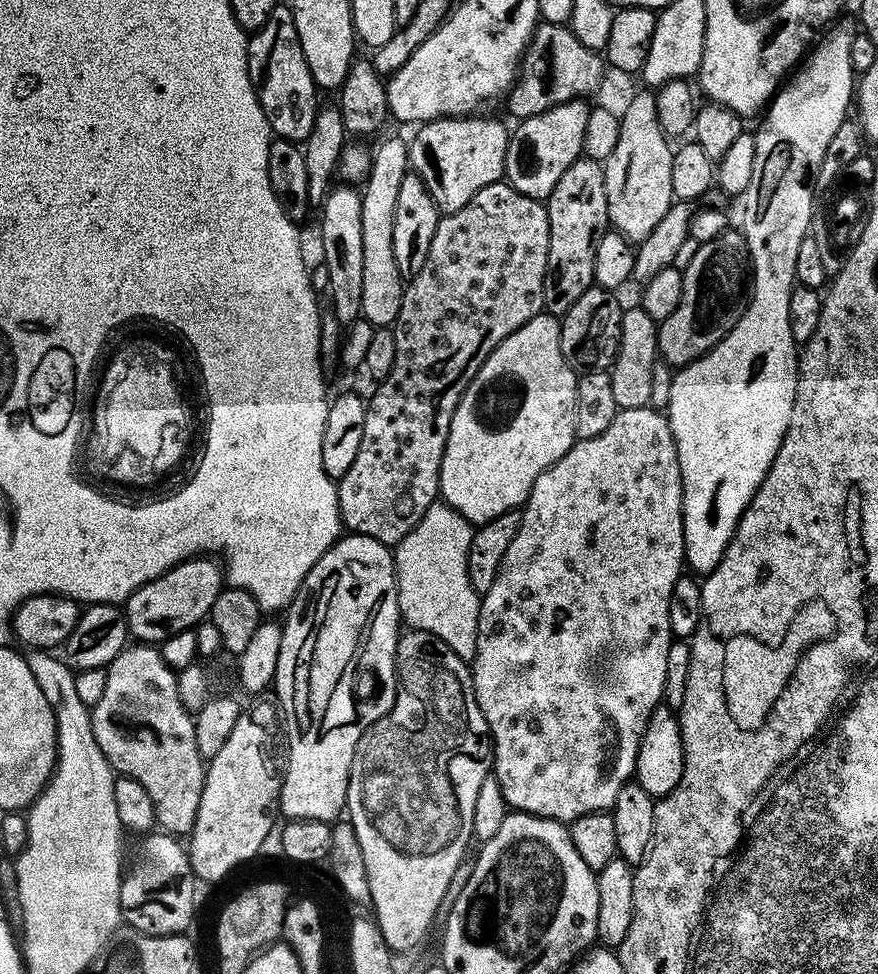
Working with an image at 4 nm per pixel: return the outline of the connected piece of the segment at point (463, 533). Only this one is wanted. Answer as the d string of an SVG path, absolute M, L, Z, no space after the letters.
M437 502L430 506L430 510L426 510L418 526L410 530L410 534L406 534L406 538L394 548L396 593L403 623L442 638L442 642L449 644L463 660L469 662L476 656L477 622L481 601L481 597L470 586L466 570L466 554L473 531L473 525L469 524L466 518L462 518L462 514L455 512L449 504Z

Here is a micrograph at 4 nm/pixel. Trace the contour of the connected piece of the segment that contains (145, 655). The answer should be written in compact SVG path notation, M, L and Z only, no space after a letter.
M143 642L124 647L118 658L108 665L106 691L96 704L91 705L90 711L94 738L113 773L134 778L134 782L142 782L146 794L150 794L150 802L154 802L157 825L177 838L187 837L198 818L206 761L198 754L193 713L182 706L182 698L178 698L176 672L164 661L159 647Z

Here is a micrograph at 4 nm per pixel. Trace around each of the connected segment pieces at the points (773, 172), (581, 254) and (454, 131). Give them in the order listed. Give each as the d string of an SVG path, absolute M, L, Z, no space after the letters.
M835 28L811 49L810 55L799 65L800 77L793 84L785 83L772 97L763 117L764 125L760 132L755 133L754 174L742 197L742 231L748 239L748 255L754 273L748 309L726 338L719 340L705 356L679 369L672 377L672 403L666 415L674 434L682 474L684 558L687 567L696 574L711 572L722 558L736 523L766 478L790 426L798 371L798 346L792 341L788 317L790 294L796 278L794 261L798 246L802 246L802 238L809 235L812 226L814 173L820 169L826 146L830 146L834 134L844 125L854 100L854 73L850 62L850 42L854 32L853 29Z
M581 158L575 160L558 178L554 190L546 201L550 246L544 275L543 311L549 316L563 318L594 284L594 254L598 242L609 231L606 206L606 178L601 161Z
M469 114L459 118L429 120L415 129L416 137L410 140L408 159L411 171L420 175L441 213L451 214L462 210L462 206L466 206L466 202L470 202L478 190L497 183L504 176L509 129L504 129L500 120L483 120L482 117L480 114Z

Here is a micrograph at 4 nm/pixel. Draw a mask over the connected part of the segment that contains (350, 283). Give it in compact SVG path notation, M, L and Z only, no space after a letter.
M356 186L333 187L324 198L320 213L320 252L322 263L329 275L327 295L332 295L332 312L343 322L361 319L362 316L362 192Z

